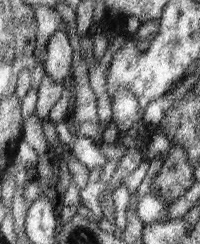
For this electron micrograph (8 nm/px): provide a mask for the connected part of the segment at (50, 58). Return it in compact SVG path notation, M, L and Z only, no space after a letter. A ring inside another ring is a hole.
M57 30L48 39L44 53L45 63L43 63L43 66L47 74L51 75L51 79L55 79L55 81L64 82L73 62L73 48L66 32Z

